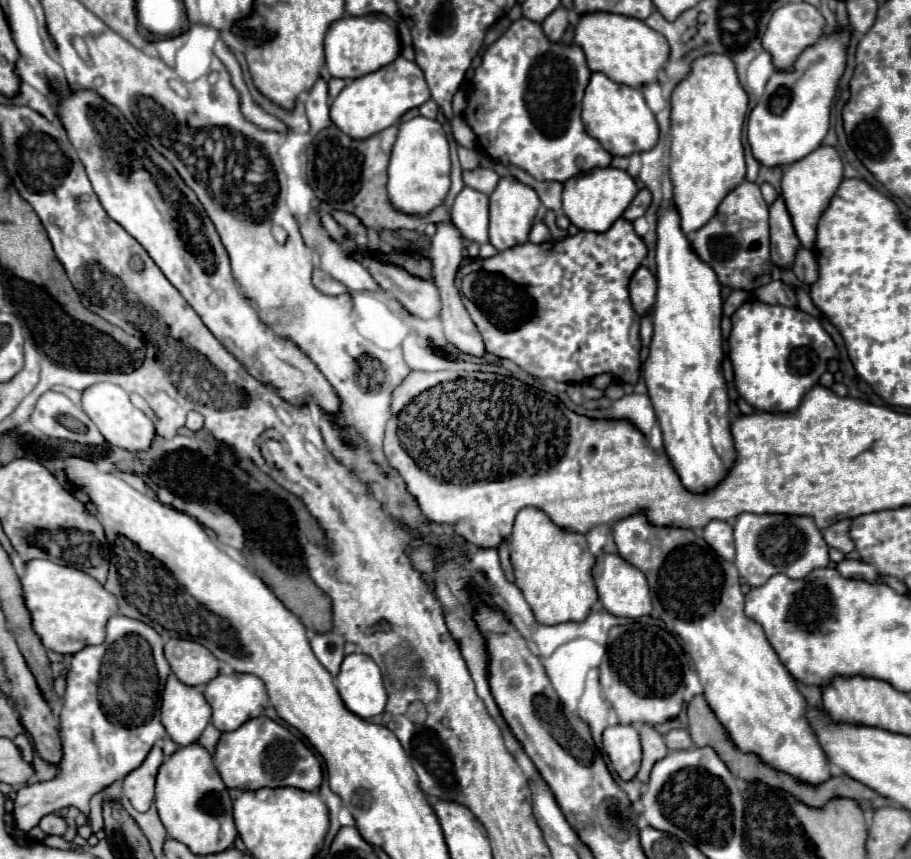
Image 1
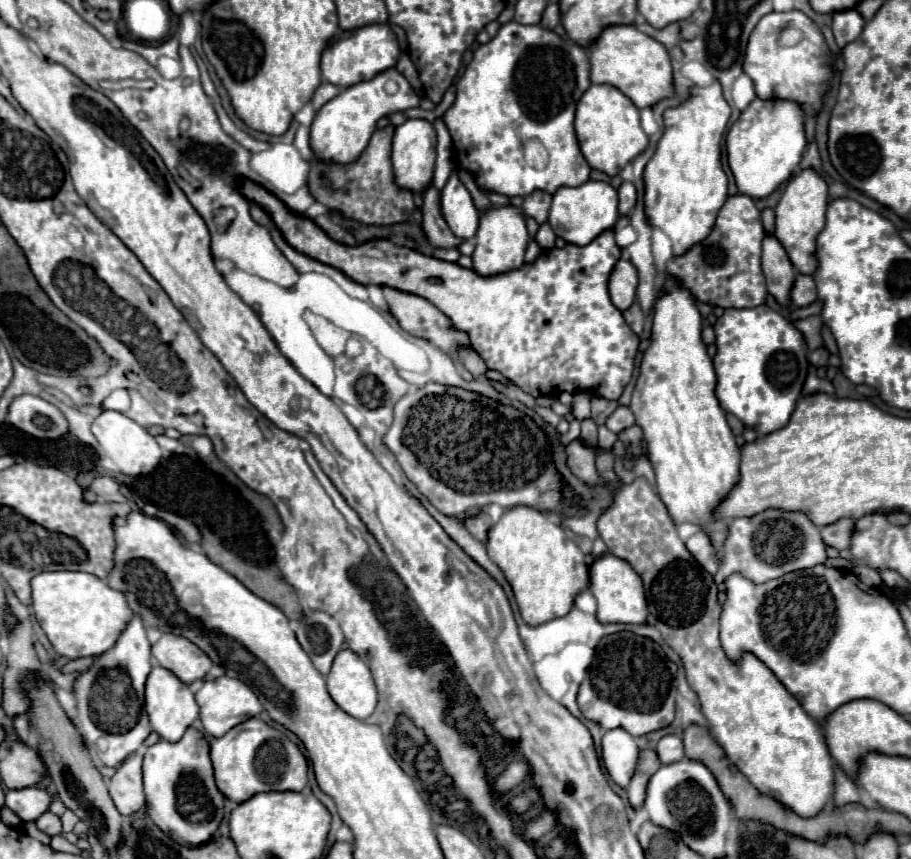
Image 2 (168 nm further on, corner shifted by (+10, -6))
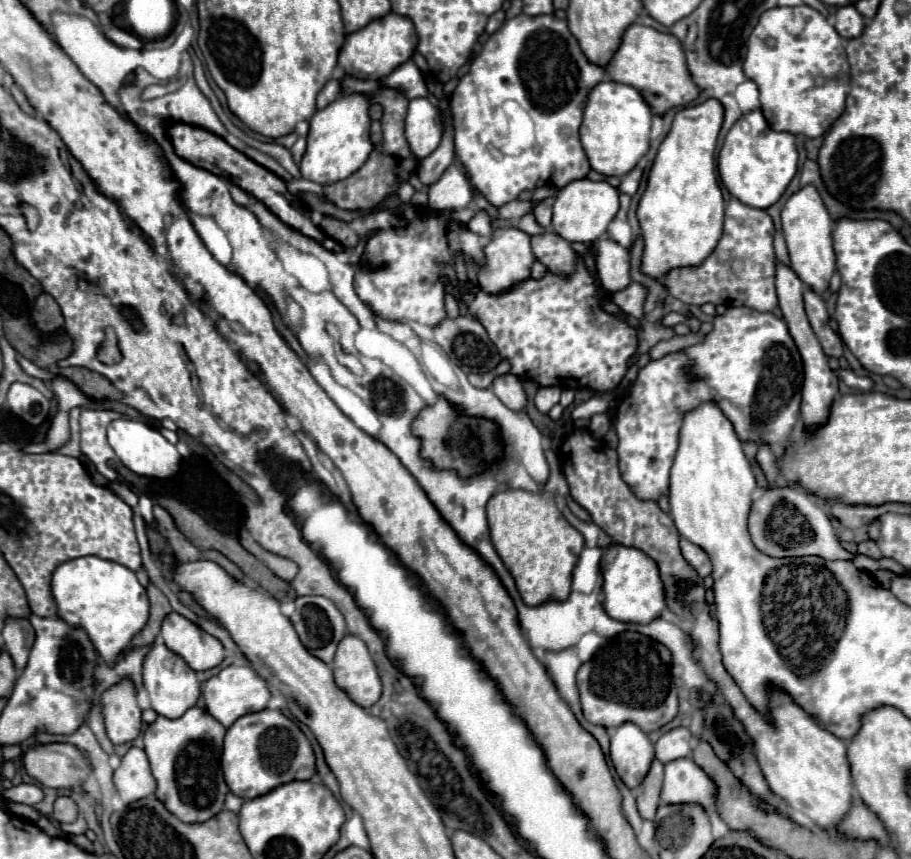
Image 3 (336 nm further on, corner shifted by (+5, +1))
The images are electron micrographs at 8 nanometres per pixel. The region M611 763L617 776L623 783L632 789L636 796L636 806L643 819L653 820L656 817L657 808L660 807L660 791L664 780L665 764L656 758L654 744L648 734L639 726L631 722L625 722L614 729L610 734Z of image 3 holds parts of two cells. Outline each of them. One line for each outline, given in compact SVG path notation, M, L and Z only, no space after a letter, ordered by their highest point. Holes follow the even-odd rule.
M631 722L611 729L610 739L609 756L617 776L634 790L643 782L656 758L654 744L648 734Z
M654 758L643 782L633 792L636 796L636 806L643 819L653 820L657 808L660 807L660 791L664 780L665 764Z

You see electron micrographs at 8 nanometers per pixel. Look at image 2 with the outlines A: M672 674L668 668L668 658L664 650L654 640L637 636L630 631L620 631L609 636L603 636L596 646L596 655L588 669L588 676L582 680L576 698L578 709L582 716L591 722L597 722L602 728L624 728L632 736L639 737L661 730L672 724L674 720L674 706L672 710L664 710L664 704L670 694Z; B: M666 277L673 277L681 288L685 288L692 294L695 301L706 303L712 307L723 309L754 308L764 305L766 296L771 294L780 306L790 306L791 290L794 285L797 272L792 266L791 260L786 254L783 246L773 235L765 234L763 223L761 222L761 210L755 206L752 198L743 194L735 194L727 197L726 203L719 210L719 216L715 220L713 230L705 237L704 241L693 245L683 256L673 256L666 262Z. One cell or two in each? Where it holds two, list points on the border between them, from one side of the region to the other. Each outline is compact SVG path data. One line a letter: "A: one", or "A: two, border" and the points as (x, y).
A: one
B: two, border (766, 235), (762, 241), (760, 266), (766, 289), (769, 293)

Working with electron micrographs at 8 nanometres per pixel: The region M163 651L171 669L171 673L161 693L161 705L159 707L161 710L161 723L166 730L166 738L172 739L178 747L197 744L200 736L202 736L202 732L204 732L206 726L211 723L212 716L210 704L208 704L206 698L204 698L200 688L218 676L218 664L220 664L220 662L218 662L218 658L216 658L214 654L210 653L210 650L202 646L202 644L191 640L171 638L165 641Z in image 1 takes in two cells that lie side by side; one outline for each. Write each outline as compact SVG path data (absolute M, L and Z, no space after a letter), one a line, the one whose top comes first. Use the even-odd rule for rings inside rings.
M171 638L163 651L171 673L183 684L201 688L218 676L218 658L198 642Z
M170 673L161 693L161 723L166 730L166 738L172 739L178 747L197 744L206 726L211 723L212 709L204 698L200 688L188 686Z

